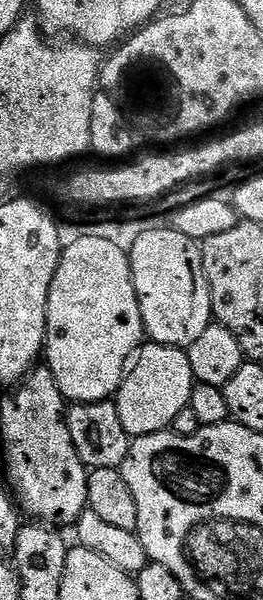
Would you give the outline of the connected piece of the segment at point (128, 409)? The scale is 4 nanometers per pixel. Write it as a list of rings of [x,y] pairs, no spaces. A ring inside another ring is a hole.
[[[145,342],[134,356],[122,385],[116,390],[114,402],[118,417],[122,417],[122,429],[130,437],[153,435],[167,431],[180,414],[189,410],[194,380],[187,350],[167,347],[161,343]]]

